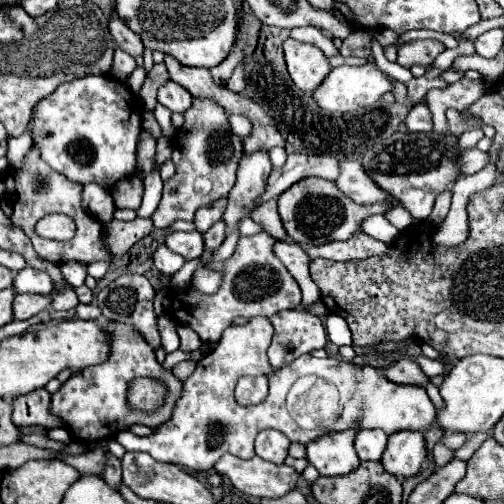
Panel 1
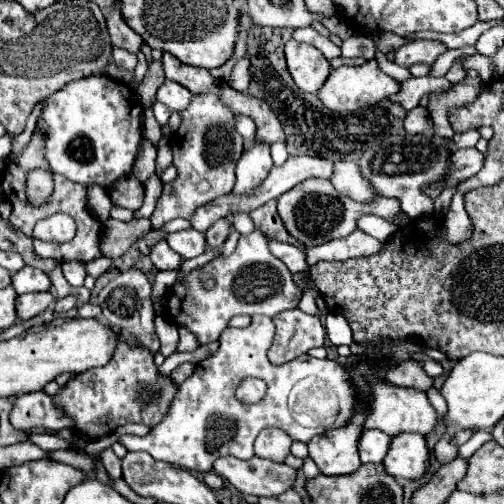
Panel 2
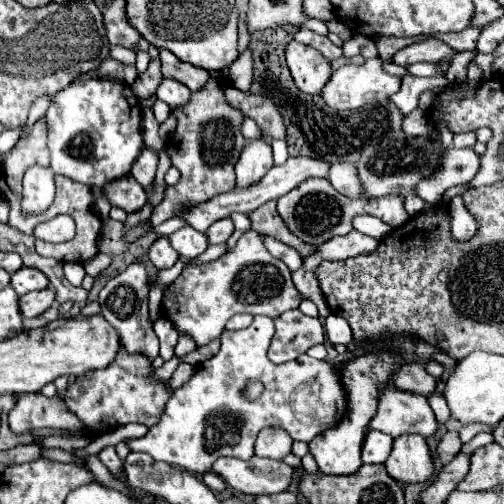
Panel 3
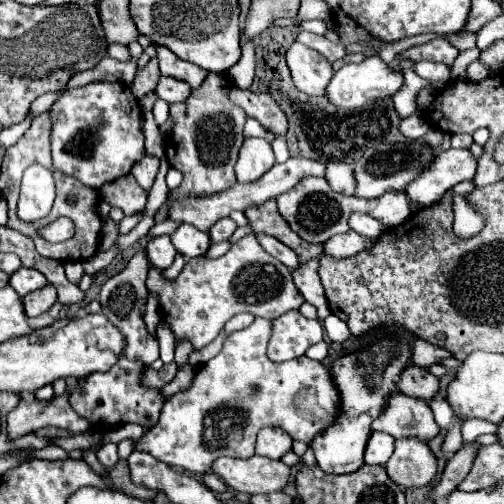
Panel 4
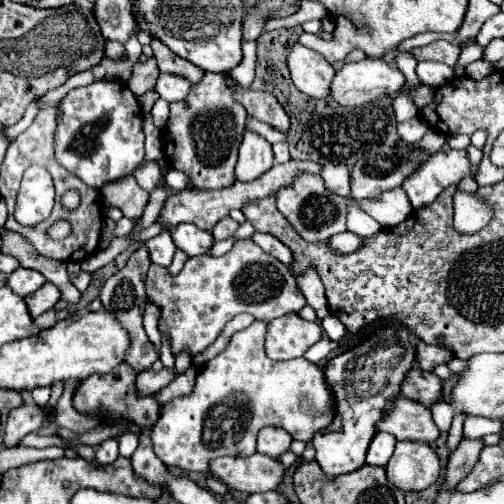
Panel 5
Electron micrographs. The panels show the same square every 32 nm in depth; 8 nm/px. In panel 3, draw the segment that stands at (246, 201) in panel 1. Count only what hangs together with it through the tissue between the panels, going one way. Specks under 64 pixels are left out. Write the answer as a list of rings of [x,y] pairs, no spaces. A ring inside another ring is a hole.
[[[260,138],[250,140],[236,162],[236,186],[256,184],[272,166],[272,146]]]

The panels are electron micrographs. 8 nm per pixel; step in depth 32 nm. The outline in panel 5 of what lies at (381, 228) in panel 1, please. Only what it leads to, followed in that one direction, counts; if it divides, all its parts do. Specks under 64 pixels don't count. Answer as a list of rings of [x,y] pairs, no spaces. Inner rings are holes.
[[[348,204],[348,220],[346,220],[346,226],[350,232],[358,234],[358,236],[370,236],[370,234],[376,234],[380,224],[368,216],[366,212],[362,212],[358,206],[350,206]]]

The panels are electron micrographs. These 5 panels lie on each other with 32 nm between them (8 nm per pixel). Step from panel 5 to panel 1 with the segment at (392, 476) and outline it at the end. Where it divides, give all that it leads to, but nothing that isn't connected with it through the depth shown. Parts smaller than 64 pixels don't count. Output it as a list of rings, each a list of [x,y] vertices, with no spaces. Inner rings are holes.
[[[396,432],[388,440],[388,452],[382,456],[386,472],[396,478],[412,478],[422,470],[426,444],[420,432]]]

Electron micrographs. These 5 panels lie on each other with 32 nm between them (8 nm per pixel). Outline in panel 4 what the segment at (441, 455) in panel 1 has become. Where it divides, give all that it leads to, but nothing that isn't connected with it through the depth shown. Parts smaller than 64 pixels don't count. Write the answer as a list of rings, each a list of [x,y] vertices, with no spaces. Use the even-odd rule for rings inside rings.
[[[456,418],[454,426],[448,430],[446,440],[444,440],[444,444],[442,444],[442,450],[446,450],[446,458],[448,458],[448,460],[450,460],[452,454],[454,454],[456,450],[460,450],[460,446],[462,446],[462,432],[460,432],[460,426],[462,426],[462,422],[460,422],[460,418]]]

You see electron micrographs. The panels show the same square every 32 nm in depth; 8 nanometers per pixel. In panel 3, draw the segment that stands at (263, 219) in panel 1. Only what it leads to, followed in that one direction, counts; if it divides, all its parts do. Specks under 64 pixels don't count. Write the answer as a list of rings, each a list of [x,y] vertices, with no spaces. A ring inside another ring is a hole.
[[[270,200],[268,204],[262,204],[260,208],[248,212],[248,218],[252,222],[252,228],[258,232],[258,234],[264,234],[264,236],[272,236],[288,246],[292,246],[294,250],[298,250],[302,254],[302,258],[308,258],[310,254],[316,252],[316,246],[310,246],[310,244],[304,244],[300,238],[296,238],[288,226],[284,224],[284,220],[280,218],[278,210],[276,210],[276,200]]]

